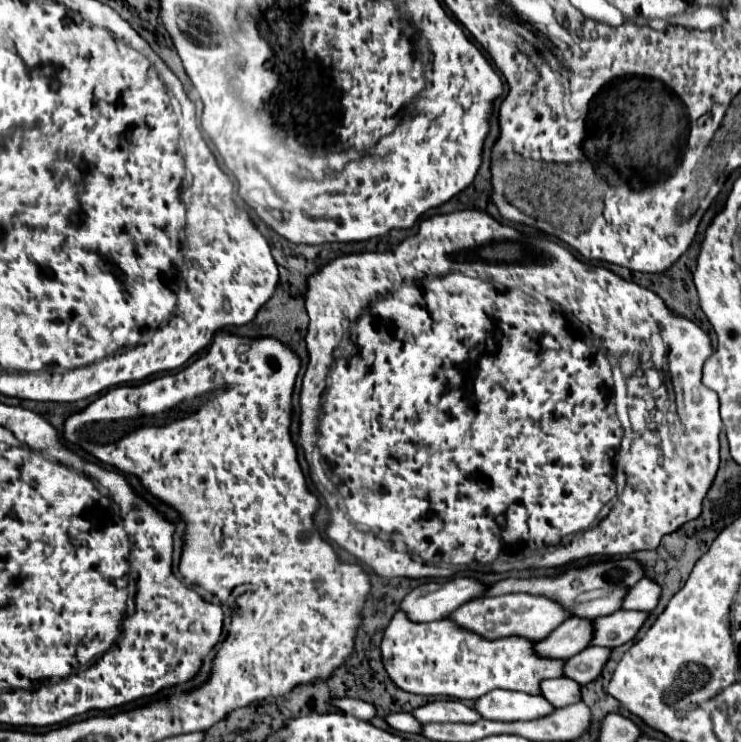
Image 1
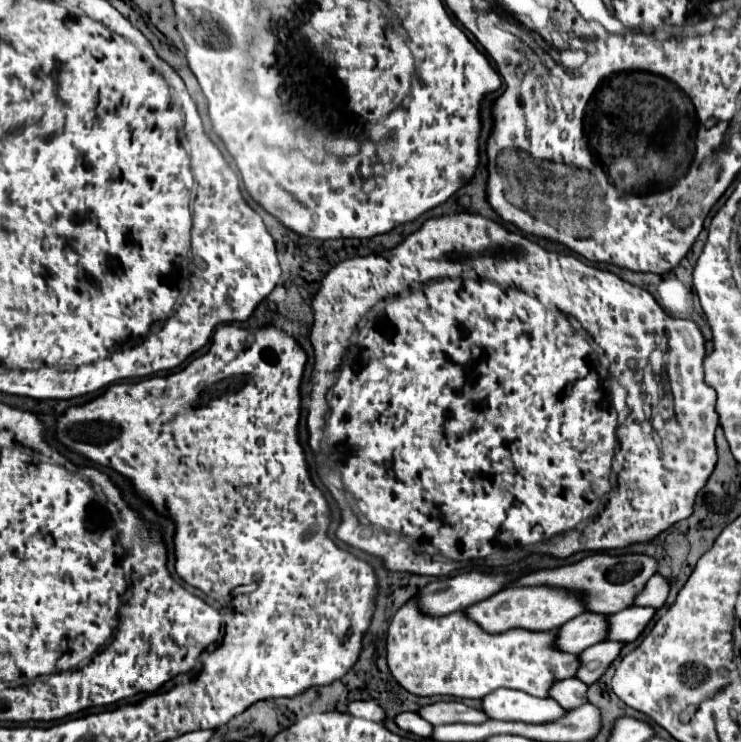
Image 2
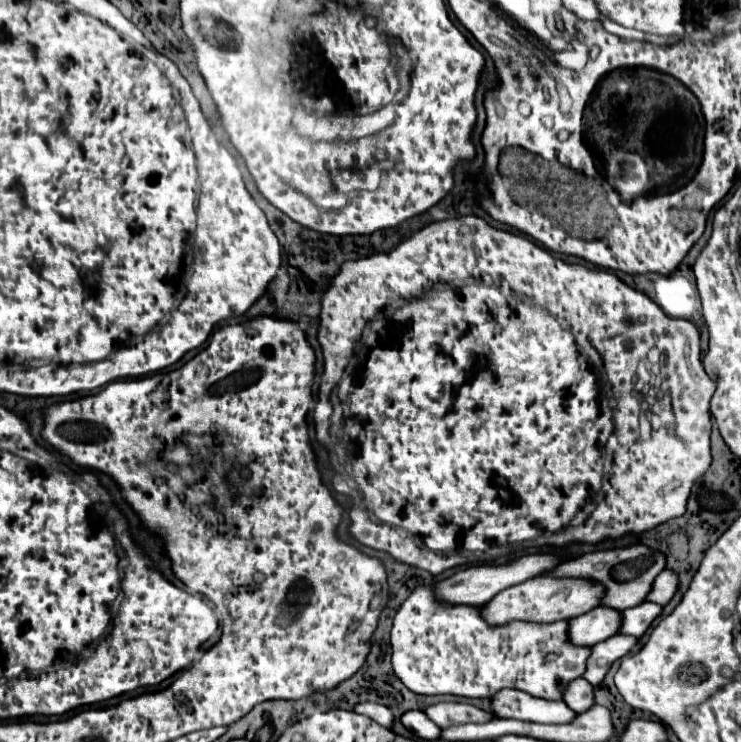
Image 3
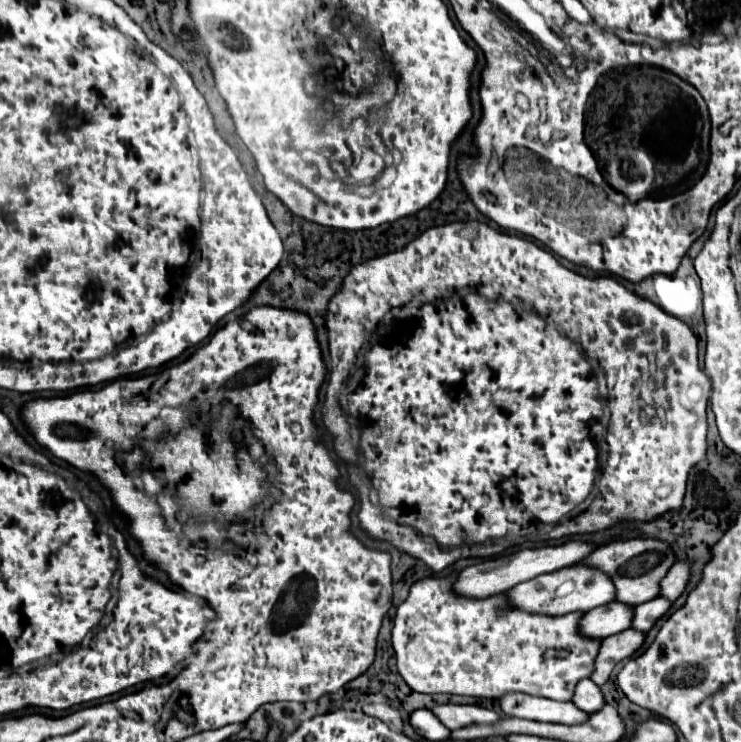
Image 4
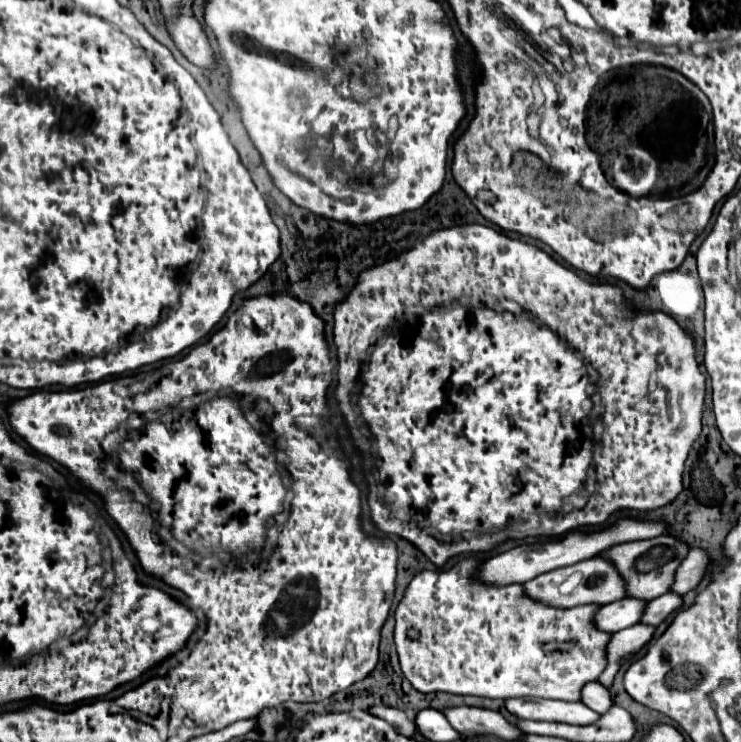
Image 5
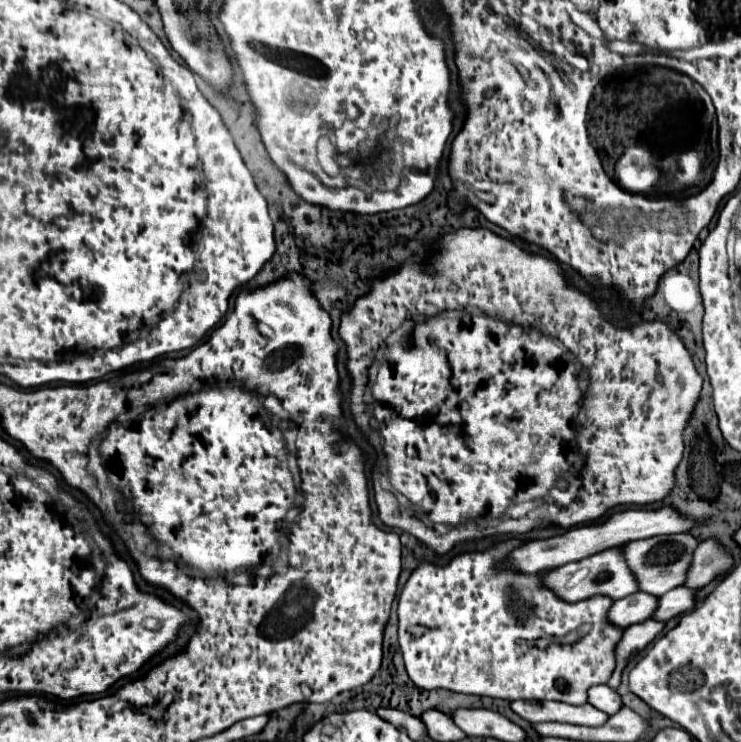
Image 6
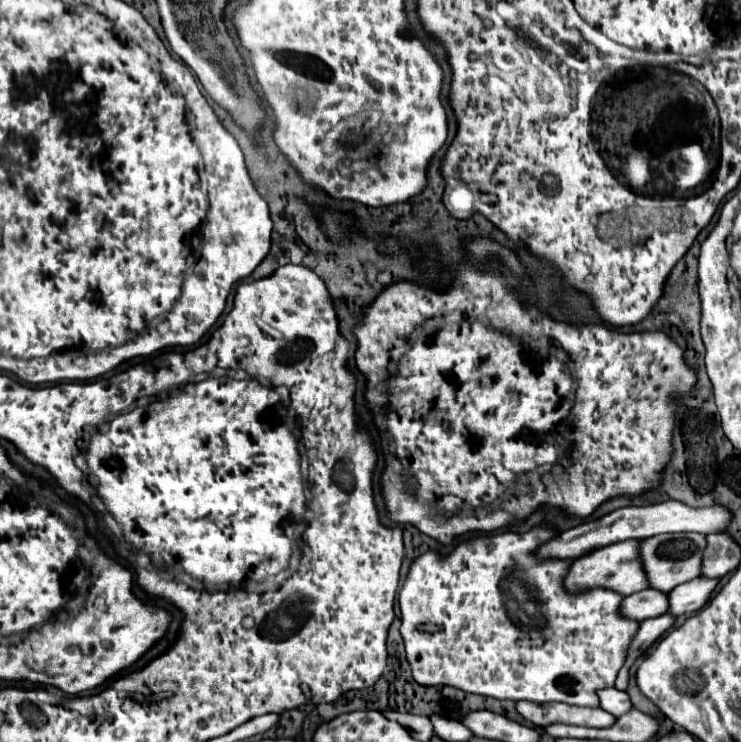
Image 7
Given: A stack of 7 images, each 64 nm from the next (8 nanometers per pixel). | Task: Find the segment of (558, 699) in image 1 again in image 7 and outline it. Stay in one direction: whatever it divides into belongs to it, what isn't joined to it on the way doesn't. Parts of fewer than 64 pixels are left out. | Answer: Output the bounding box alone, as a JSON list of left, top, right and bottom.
[598,688,632,716]

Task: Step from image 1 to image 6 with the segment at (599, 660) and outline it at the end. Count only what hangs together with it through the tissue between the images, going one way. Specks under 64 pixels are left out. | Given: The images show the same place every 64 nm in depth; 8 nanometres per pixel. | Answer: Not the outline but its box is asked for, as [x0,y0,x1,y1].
[608,620,666,688]

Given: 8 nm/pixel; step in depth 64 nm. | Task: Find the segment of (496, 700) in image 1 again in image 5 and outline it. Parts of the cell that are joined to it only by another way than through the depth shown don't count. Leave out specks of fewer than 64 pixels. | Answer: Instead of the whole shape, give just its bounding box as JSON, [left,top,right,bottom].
[506,698,598,724]

